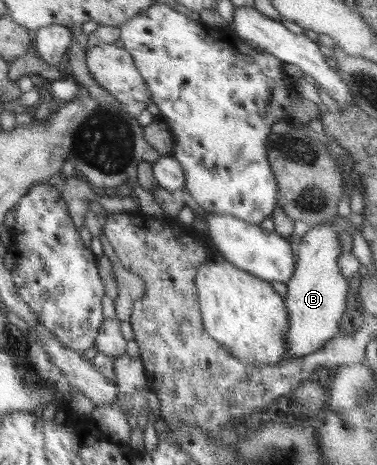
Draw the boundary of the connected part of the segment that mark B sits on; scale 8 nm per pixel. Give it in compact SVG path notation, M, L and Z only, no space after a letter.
M332 220L326 225L311 227L295 242L296 266L287 284L286 298L283 298L289 318L286 333L288 359L312 354L338 334L338 321L345 311L349 292L348 280L337 265L342 254L337 237L339 233Z

